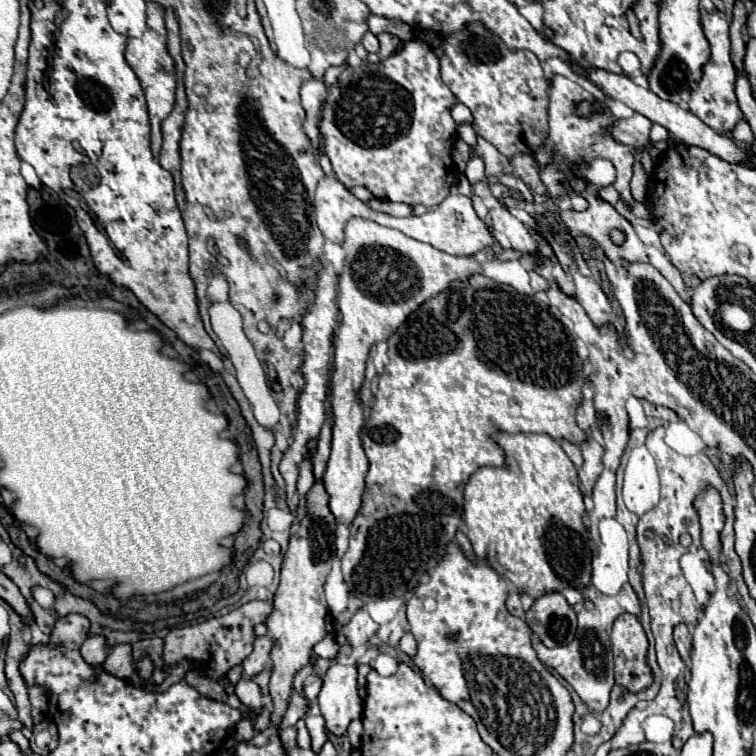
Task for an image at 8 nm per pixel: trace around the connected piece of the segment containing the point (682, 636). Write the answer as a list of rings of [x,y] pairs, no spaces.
[[[677,624],[673,628],[673,640],[675,640],[675,646],[677,646],[681,658],[685,662],[689,662],[689,656],[691,656],[691,634],[689,634],[687,624]]]

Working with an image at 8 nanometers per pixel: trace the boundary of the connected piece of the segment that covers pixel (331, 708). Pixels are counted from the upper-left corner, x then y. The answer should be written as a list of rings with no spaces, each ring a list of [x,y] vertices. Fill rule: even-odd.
[[[331,664],[325,678],[323,688],[317,696],[319,710],[327,722],[327,730],[331,734],[345,734],[349,722],[357,716],[359,710],[363,710],[363,700],[357,692],[357,680],[359,686],[367,678],[371,666],[361,664],[359,666],[359,678],[357,678],[357,666],[355,664]]]

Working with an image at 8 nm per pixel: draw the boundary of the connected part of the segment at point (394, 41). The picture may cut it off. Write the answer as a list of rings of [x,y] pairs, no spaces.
[[[383,32],[383,34],[379,34],[377,38],[379,38],[379,42],[381,42],[381,52],[379,52],[379,58],[383,60],[383,58],[391,56],[391,52],[397,48],[399,38],[393,36],[393,34],[389,34],[389,32]]]

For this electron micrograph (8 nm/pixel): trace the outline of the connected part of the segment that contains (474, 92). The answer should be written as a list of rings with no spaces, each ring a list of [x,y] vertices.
[[[467,26],[443,40],[445,56],[441,62],[441,78],[473,114],[473,130],[495,144],[501,154],[511,158],[517,152],[533,152],[549,132],[547,126],[547,88],[541,62],[529,50],[511,52],[501,38],[489,34],[485,26]]]

